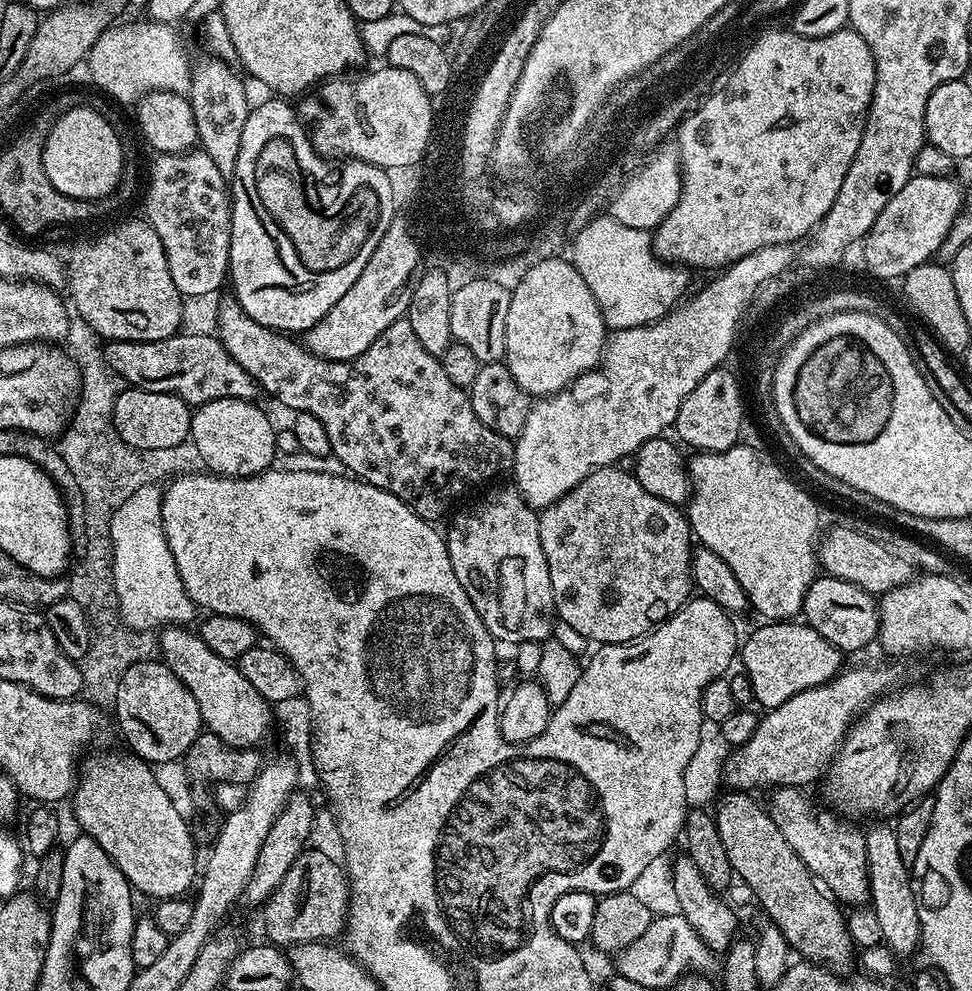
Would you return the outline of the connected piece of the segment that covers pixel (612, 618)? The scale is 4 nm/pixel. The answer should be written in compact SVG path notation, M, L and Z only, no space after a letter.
M624 466L599 468L594 470L577 488L571 488L560 500L555 500L549 508L539 513L540 537L542 538L542 554L546 554L546 566L550 570L550 586L554 590L554 606L558 620L578 630L582 637L593 645L625 644L631 640L637 640L639 636L645 636L651 632L657 624L663 624L681 608L687 604L694 592L692 582L692 554L694 551L694 537L692 528L688 525L688 517L677 505L666 502L662 498L654 498L650 490L642 487L642 482Z

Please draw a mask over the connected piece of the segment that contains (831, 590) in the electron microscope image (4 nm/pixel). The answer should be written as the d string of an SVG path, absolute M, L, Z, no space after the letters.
M827 574L817 575L810 590L806 590L802 616L811 628L818 630L818 634L826 638L826 642L830 642L844 654L866 647L871 640L873 643L880 630L880 606L877 597L854 586L854 582L846 582Z

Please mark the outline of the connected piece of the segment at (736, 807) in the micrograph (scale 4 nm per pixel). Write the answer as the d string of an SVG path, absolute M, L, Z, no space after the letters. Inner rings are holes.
M724 790L714 804L718 838L722 838L722 847L726 850L726 858L730 858L733 873L742 883L748 884L757 902L764 907L767 919L781 930L793 953L801 952L805 961L829 970L841 970L851 962L854 951L845 915L843 911L840 912L841 907L817 884L801 858L782 836L782 830L774 826L774 818L768 813L767 807L752 796L755 795L744 790Z

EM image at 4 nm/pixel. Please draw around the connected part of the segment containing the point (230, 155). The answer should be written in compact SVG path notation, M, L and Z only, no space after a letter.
M211 59L192 64L192 81L186 95L194 110L199 147L213 160L214 166L218 166L220 173L230 178L238 162L238 146L242 146L242 126L246 126L250 103L248 104L248 92L240 81L241 73L236 73L229 61Z

